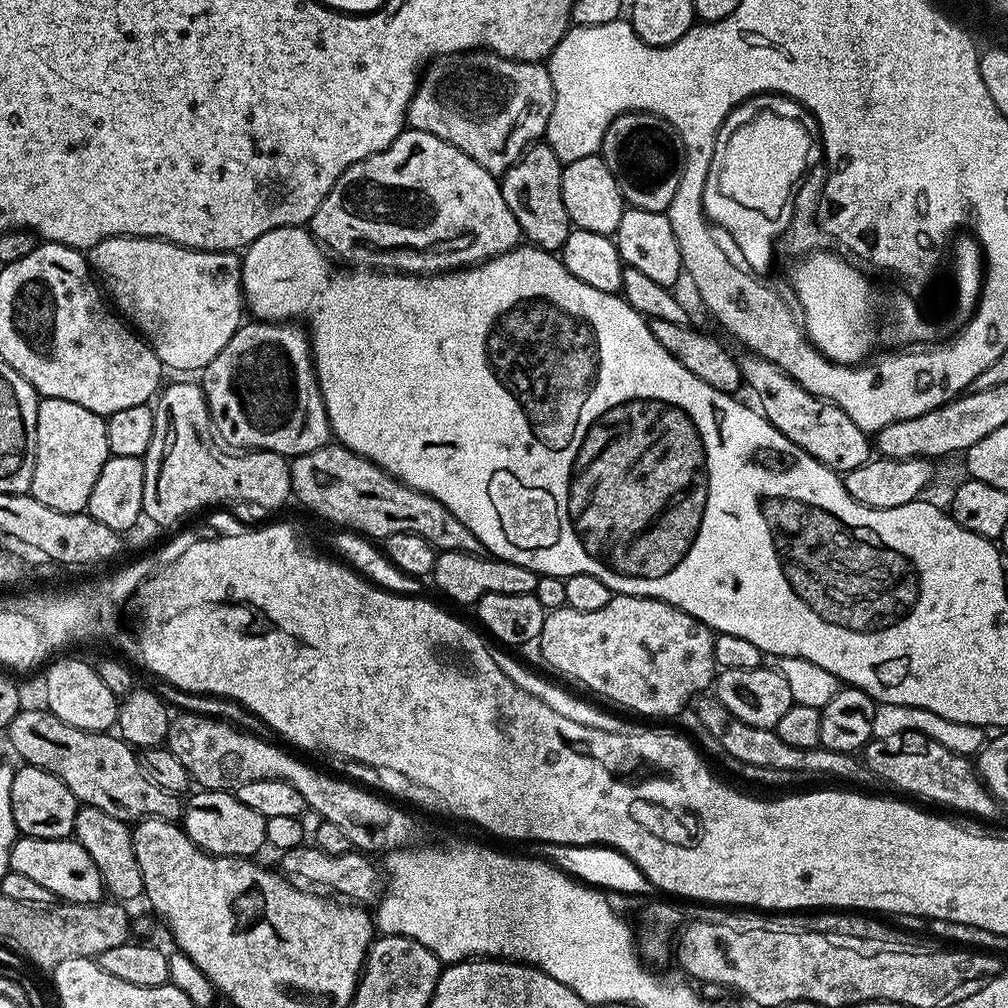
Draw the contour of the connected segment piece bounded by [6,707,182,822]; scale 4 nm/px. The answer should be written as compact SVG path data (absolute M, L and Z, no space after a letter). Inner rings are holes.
M28 708L17 712L13 720L8 723L6 735L12 743L12 748L21 756L25 765L41 768L50 774L54 774L74 794L74 798L81 805L98 810L106 810L113 818L125 822L139 822L147 820L150 816L157 816L159 820L179 821L182 816L182 800L177 793L162 790L146 774L140 765L140 757L134 751L132 745L121 740L119 735L107 732L87 732L78 730L74 726L64 724L54 713L40 708Z

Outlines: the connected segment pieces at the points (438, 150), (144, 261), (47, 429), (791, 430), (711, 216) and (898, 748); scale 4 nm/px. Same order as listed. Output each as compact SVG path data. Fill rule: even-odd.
M408 128L401 132L398 138L394 138L394 142L390 142L390 146L386 150L370 154L346 169L338 178L338 182L334 182L330 194L326 194L326 198L322 198L322 206L318 206L318 210L310 221L310 231L337 261L345 260L348 263L345 265L359 266L364 270L387 270L405 274L439 274L455 272L461 268L471 268L473 264L483 264L490 258L509 252L522 240L518 218L514 218L514 214L510 214L510 206L506 206L506 198L502 198L499 179L488 173L482 166L478 166L478 162L474 162L474 158L462 154L462 150L458 150L458 146L450 146L450 142L446 142L434 134L426 134L417 128Z
M111 236L98 242L98 246L87 249L86 259L107 299L125 317L129 316L127 319L131 327L151 344L165 369L199 373L207 364L214 362L214 358L218 358L222 346L234 338L245 319L244 288L240 284L241 257L237 253L199 252L172 244L169 240Z
M44 398L36 415L36 457L30 495L42 506L63 512L83 512L90 502L90 490L102 474L102 466L110 455L106 442L105 417L66 402L62 398Z
M745 351L743 355L739 357L741 381L747 387L748 384L752 387L759 411L764 413L766 419L778 431L786 434L786 438L790 438L794 446L806 450L806 454L818 458L818 462L822 462L833 472L841 474L850 470L858 470L858 466L873 459L874 444L869 433L859 429L846 414L846 410L842 410L837 404L810 394L810 390L802 390L802 386L798 386L798 382L794 382L790 374L766 362L766 358L755 356L750 351Z
M773 93L737 103L718 130L701 204L709 221L730 233L732 244L740 242L741 261L758 266L758 273L768 262L772 236L781 231L778 219L782 218L788 184L813 159L812 136L814 140L816 131L815 116L807 108L789 96Z
M903 732L890 738L869 740L862 749L862 764L886 783L912 796L921 796L932 804L945 804L956 812L969 812L972 816L988 820L998 809L996 797L980 779L973 761L946 750L942 742L921 732Z

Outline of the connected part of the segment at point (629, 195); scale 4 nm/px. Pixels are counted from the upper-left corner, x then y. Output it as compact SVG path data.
M646 112L622 113L620 117L610 122L605 137L602 138L599 155L604 157L606 166L610 166L610 174L614 174L618 190L631 207L667 213L670 202L675 197L674 190L678 190L678 178L682 178L684 156L679 137L662 118Z

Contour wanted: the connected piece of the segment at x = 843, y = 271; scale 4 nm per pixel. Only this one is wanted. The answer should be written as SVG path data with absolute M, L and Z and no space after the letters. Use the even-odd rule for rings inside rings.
M815 254L806 257L803 267L790 275L792 292L800 303L804 335L826 359L836 364L865 361L868 348L877 340L876 292L860 271L859 267L840 263L832 256Z

